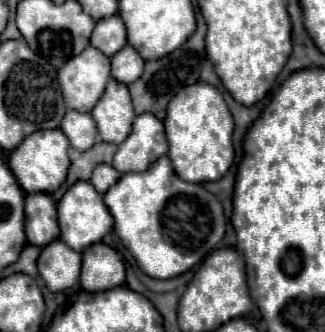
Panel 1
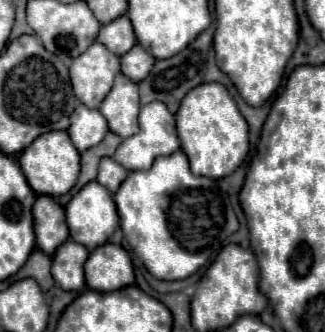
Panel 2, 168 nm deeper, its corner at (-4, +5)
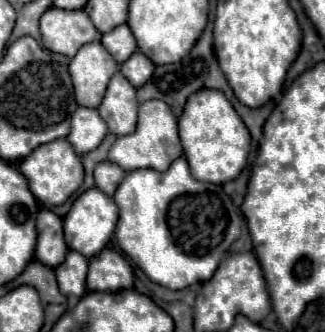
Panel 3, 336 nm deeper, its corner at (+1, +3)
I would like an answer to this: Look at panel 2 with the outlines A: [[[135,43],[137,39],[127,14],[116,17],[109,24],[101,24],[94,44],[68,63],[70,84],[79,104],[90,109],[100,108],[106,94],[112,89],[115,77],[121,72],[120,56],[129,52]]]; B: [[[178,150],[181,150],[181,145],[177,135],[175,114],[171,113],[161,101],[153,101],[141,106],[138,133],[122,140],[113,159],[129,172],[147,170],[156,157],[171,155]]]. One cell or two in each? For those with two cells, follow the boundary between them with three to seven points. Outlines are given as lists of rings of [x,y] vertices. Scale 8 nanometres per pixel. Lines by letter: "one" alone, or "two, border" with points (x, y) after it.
A: two, border (97, 41), (105, 45), (119, 58)
B: one

